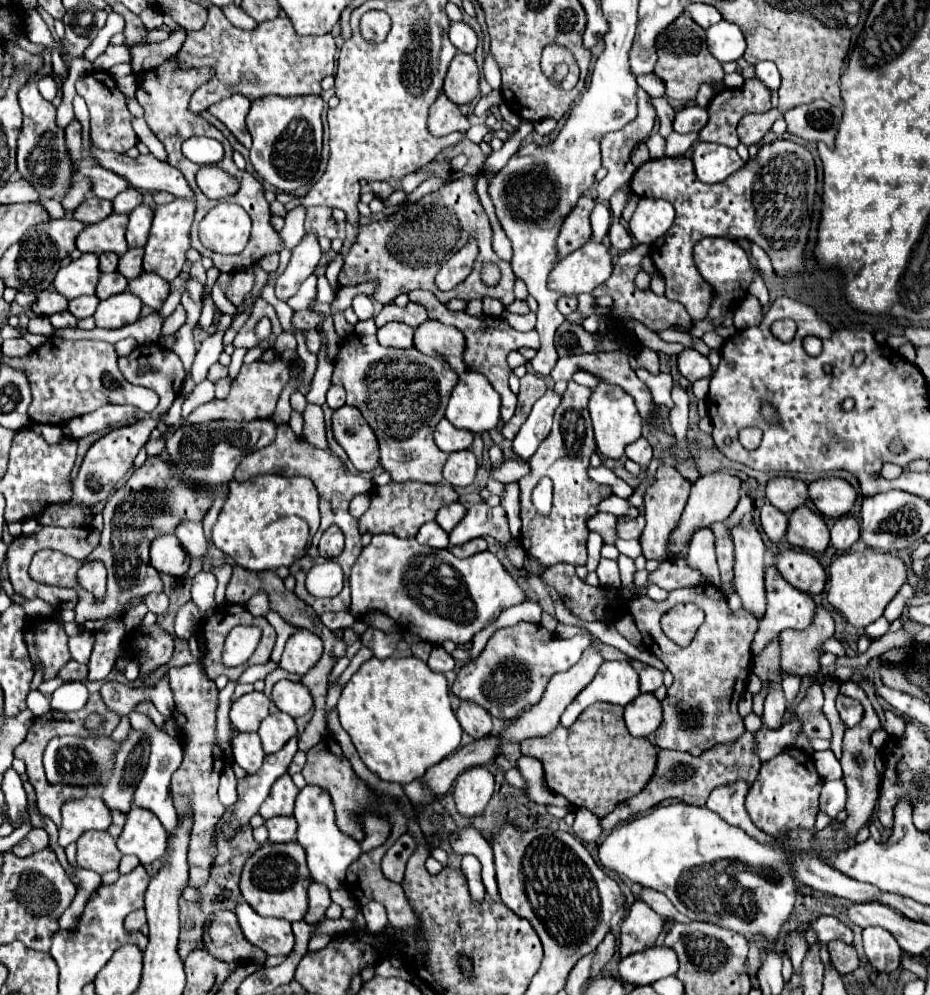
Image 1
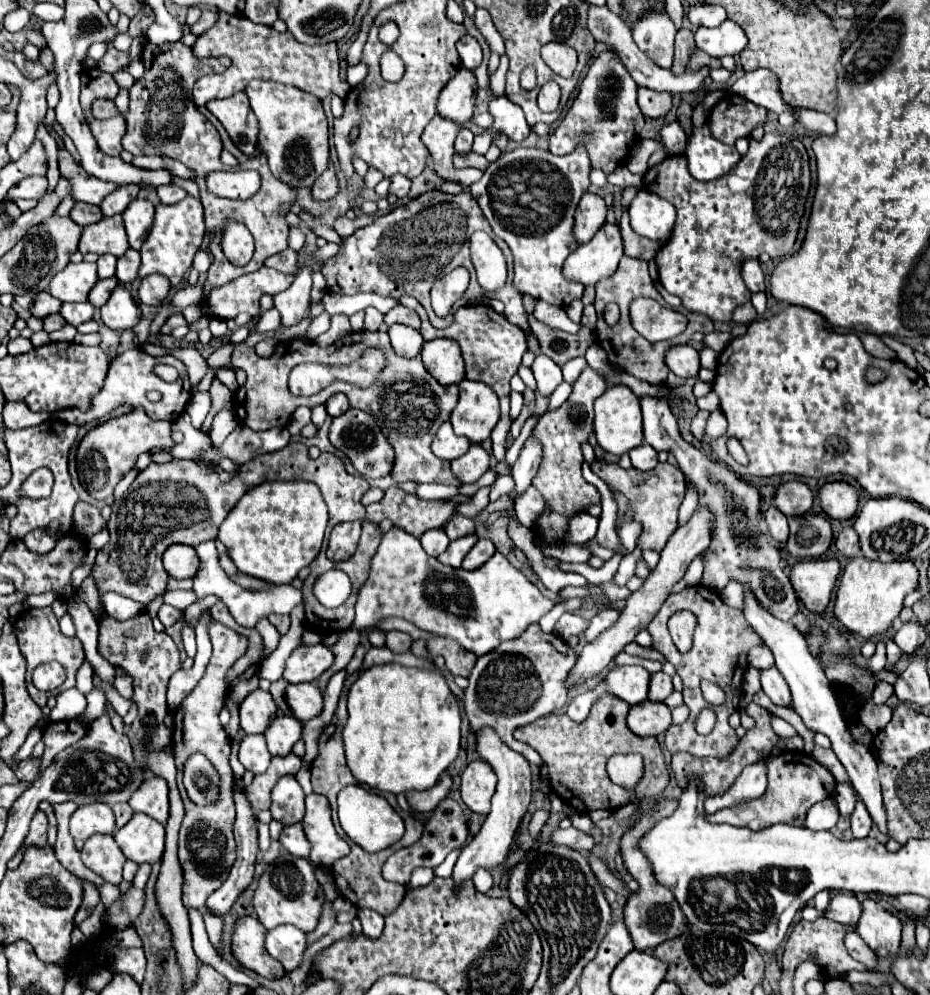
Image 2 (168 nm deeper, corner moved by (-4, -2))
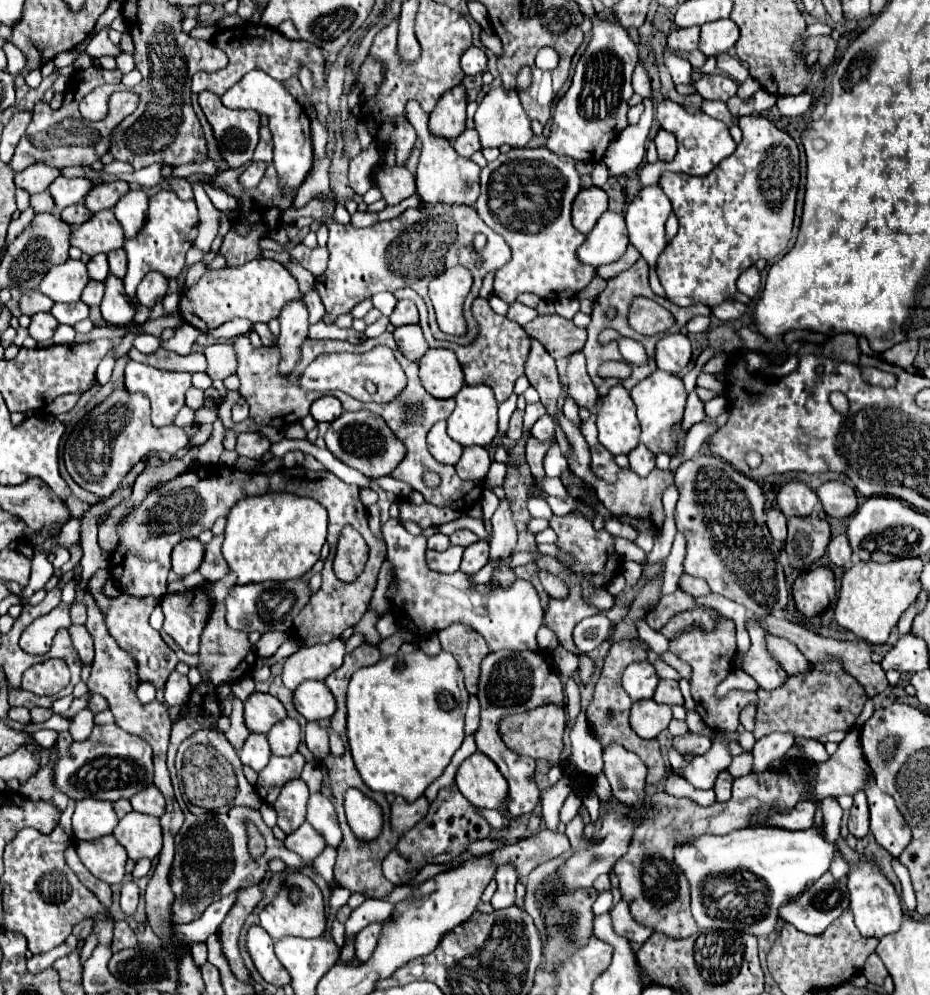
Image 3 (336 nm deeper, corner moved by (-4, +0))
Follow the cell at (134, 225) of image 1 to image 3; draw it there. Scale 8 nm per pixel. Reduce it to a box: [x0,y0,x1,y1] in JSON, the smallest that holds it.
[114,190,148,238]

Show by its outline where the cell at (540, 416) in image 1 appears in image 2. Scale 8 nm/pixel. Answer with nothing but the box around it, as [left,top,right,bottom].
[510,434,542,498]

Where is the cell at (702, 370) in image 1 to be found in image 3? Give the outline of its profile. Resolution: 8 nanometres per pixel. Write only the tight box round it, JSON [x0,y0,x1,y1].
[656,334,692,372]

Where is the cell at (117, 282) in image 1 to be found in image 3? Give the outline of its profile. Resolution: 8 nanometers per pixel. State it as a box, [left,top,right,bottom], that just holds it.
[82,280,104,306]

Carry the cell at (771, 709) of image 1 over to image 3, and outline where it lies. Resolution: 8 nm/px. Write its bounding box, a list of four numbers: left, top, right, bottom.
[742,620,788,692]

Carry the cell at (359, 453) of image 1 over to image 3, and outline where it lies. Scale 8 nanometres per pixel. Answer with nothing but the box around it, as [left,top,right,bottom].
[326,410,406,478]

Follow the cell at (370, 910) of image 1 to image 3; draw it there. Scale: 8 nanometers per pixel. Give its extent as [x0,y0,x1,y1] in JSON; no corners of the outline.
[354,922,380,962]

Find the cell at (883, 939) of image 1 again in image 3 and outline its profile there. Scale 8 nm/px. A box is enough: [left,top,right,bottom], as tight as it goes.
[848,860,902,938]

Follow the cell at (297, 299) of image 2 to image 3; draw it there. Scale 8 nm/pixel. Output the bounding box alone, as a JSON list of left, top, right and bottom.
[278,300,308,378]

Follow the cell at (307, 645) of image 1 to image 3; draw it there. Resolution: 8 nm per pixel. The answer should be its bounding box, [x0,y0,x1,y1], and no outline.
[282,640,344,690]

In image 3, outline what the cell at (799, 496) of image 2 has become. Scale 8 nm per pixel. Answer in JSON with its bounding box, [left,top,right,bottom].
[778,482,818,516]

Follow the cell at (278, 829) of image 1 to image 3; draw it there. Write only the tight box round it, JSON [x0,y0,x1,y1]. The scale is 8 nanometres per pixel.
[284,822,326,862]

